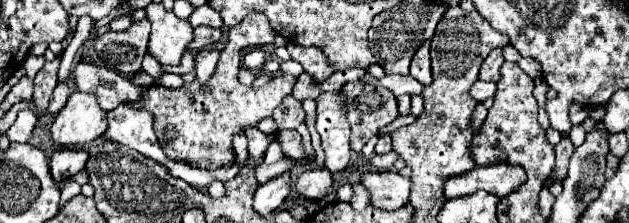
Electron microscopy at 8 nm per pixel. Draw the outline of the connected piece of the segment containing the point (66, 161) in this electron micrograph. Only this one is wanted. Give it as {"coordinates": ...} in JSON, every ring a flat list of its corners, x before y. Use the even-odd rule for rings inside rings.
{"coordinates":[[58,150,58,152,54,152,54,156,50,160,52,178,58,182,58,180,70,178,70,176,82,172,86,168,88,158,90,158,90,154,86,150]]}

